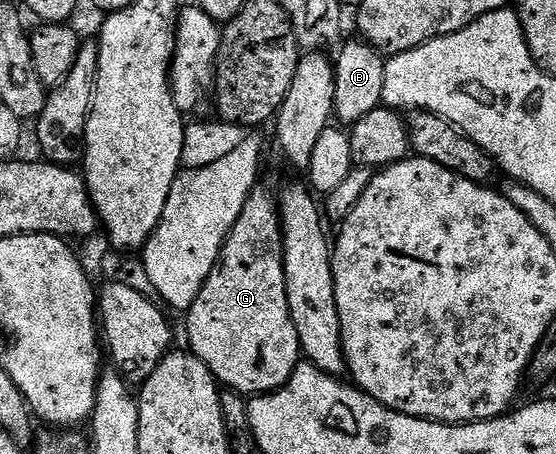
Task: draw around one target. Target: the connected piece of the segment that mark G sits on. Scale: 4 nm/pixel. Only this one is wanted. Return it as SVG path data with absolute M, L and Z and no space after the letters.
M256 188L249 196L249 200L245 200L245 208L241 208L241 216L237 216L237 224L233 224L233 228L223 245L223 250L219 253L219 259L213 268L213 272L209 272L197 300L190 310L186 311L185 318L187 318L187 338L191 341L191 346L189 345L190 353L196 354L211 370L211 375L215 378L216 383L222 384L226 389L235 390L238 394L244 396L258 396L269 394L272 390L280 390L291 378L291 373L295 371L296 366L301 361L301 351L297 328L293 328L293 320L289 316L289 300L285 296L283 230L279 226L279 203L274 193L271 195L269 191L263 190L263 188Z

